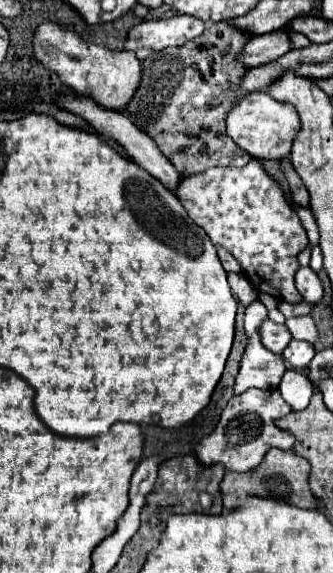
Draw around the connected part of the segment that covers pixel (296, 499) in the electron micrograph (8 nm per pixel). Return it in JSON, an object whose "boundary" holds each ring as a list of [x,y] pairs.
{"boundary":[[[273,448],[269,454],[265,454],[263,462],[255,470],[249,470],[245,474],[227,472],[221,482],[221,496],[223,496],[223,506],[227,510],[239,508],[247,496],[275,498],[275,500],[283,500],[299,508],[317,508],[317,500],[309,490],[309,462],[297,456],[293,450]]]}

